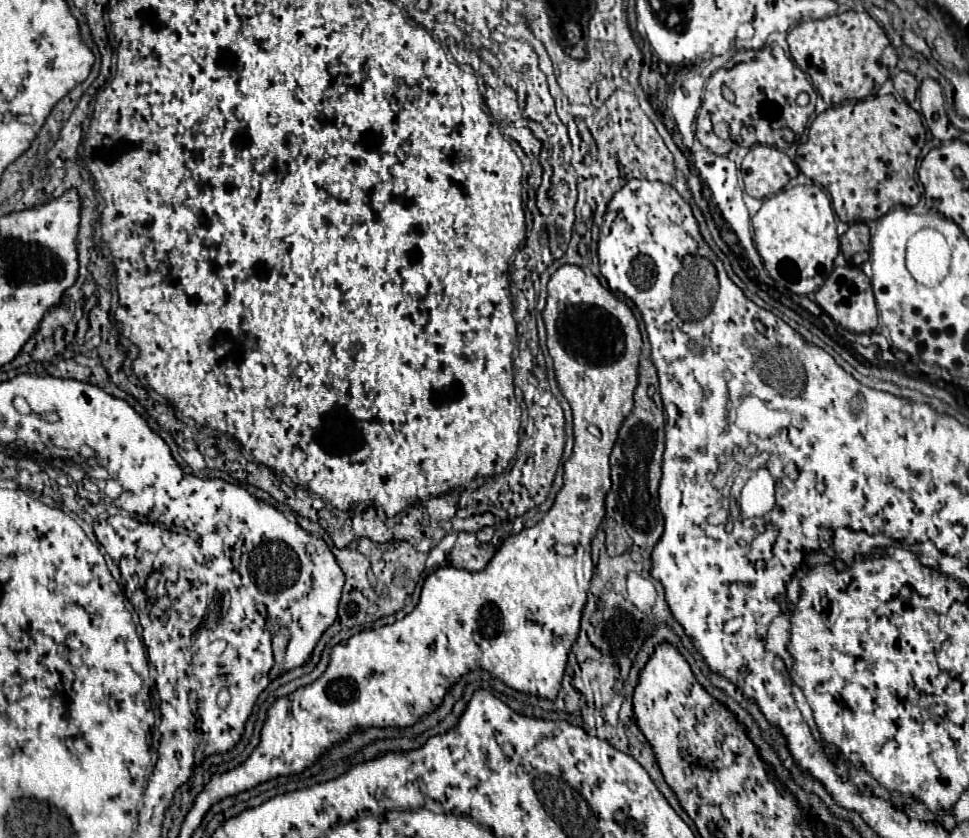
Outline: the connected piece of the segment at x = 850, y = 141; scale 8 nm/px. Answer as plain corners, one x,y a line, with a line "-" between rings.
877,95
855,105
829,107
827,111
819,113
809,127
809,139
797,149
795,165
811,181
819,183
829,191
833,209
843,223
869,223
881,219
895,205
915,207
919,203
921,193
913,175
923,145
925,127
917,111
913,111
905,101
897,101
893,95

